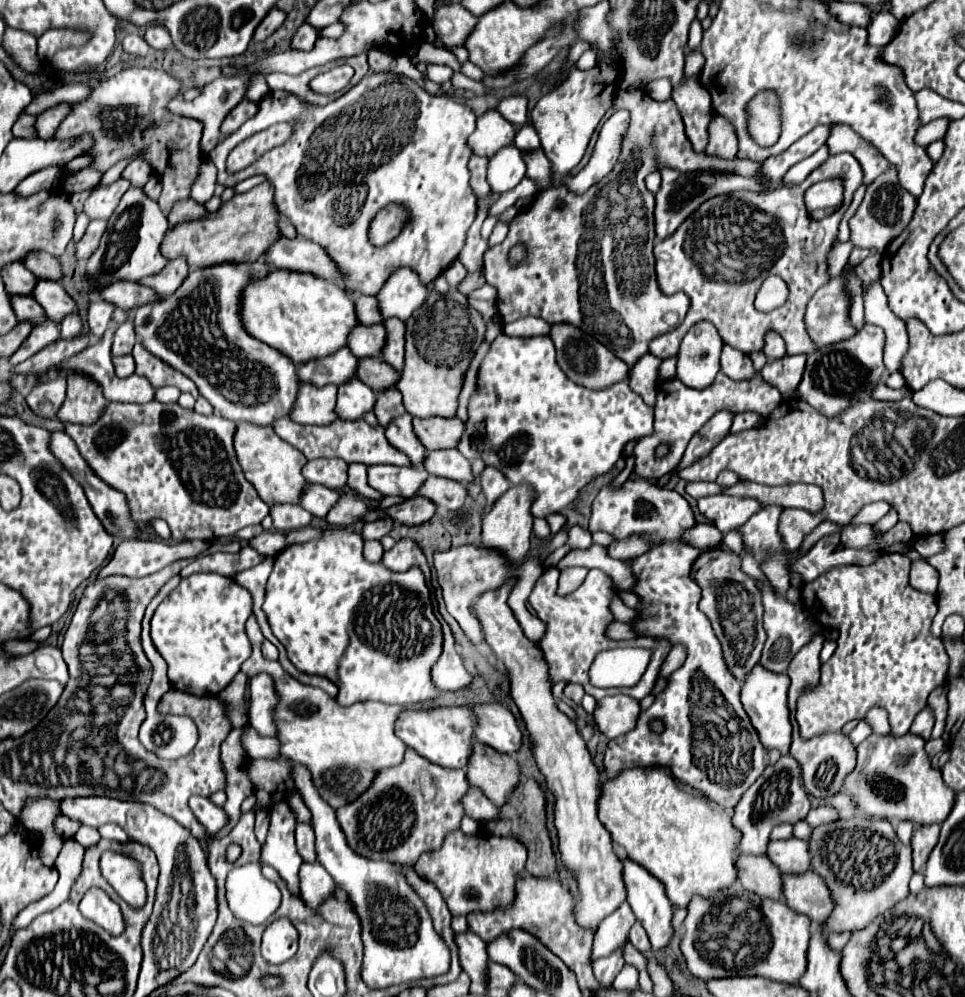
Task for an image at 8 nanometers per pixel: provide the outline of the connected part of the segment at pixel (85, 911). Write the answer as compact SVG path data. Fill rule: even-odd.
M91 888L81 898L79 910L84 917L93 920L109 934L124 931L124 919L120 907L101 888Z

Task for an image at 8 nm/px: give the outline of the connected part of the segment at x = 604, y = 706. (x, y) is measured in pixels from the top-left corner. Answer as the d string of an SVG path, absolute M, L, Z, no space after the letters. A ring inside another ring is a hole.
M617 694L597 702L593 716L599 732L603 732L607 738L617 738L635 728L639 714L641 714L641 706L635 698Z

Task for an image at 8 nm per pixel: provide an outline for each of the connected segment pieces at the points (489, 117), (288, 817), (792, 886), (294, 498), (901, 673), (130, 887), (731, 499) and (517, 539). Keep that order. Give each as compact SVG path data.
M487 110L477 120L477 130L469 138L469 146L477 156L495 156L501 148L513 144L515 126L503 118L499 110Z
M275 802L271 806L271 826L261 850L261 862L273 866L287 882L291 894L299 896L299 868L303 858L295 848L295 822L295 812L287 802Z
M809 870L809 874L783 874L783 896L791 910L805 914L813 924L825 926L835 904L825 880Z
M239 422L233 436L233 448L237 460L245 472L245 478L255 486L259 498L271 506L271 502L299 502L307 480L301 476L301 466L307 458L295 450L289 442L281 440L271 426L253 426L251 422Z
M894 552L877 558L869 566L841 566L827 574L821 574L815 582L805 586L803 598L811 606L811 592L817 604L829 618L817 618L825 628L839 628L839 640L833 656L821 664L821 682L815 690L803 692L797 702L797 722L803 738L813 738L823 732L839 732L849 720L861 720L873 708L885 708L889 712L889 724L895 736L909 732L915 716L925 708L929 694L935 688L945 686L949 656L943 640L935 638L929 628L937 614L937 596L919 592L909 585L911 560Z
M107 850L101 854L99 868L103 878L113 886L113 890L131 906L143 906L145 902L145 882L141 866L135 858Z
M705 496L697 500L697 506L701 514L711 520L723 534L731 532L735 526L741 526L747 522L747 518L761 510L761 502L749 496Z
M527 484L511 486L485 514L483 518L483 546L499 548L511 562L519 562L529 552L529 538L533 530L533 514L531 504L535 500L535 490Z

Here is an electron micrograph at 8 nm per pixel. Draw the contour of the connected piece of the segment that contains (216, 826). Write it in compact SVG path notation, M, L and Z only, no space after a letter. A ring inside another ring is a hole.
M193 796L189 800L189 806L191 806L193 814L199 818L199 822L207 828L209 834L217 834L219 830L223 830L229 824L229 816L225 814L225 810L221 806L215 806L205 796Z

